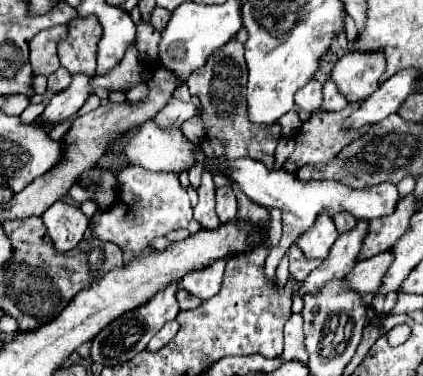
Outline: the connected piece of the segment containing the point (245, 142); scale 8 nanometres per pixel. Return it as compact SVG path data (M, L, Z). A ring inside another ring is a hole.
M232 40L224 50L218 50L212 58L208 58L208 66L200 70L200 74L192 74L188 78L188 88L192 96L198 96L202 102L202 122L208 138L218 138L224 146L224 158L236 160L240 156L248 156L264 162L270 170L274 168L274 150L276 142L282 138L282 126L278 122L262 126L248 120L248 104L246 104L246 62L244 62L244 44Z

